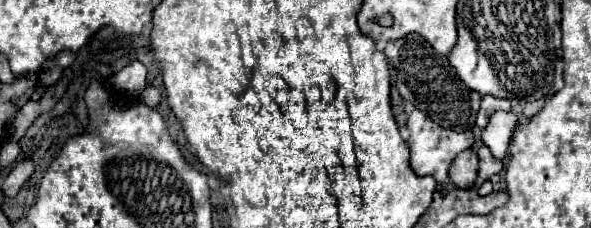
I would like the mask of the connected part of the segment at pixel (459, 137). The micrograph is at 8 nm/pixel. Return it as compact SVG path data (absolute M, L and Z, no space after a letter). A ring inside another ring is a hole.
M413 110L407 114L407 128L411 132L409 138L409 152L411 152L411 168L417 176L427 176L431 174L437 182L445 182L449 178L449 166L455 160L455 156L467 148L473 146L475 136L471 132L455 132L455 130L445 130L439 124L435 124L427 114L421 110Z

